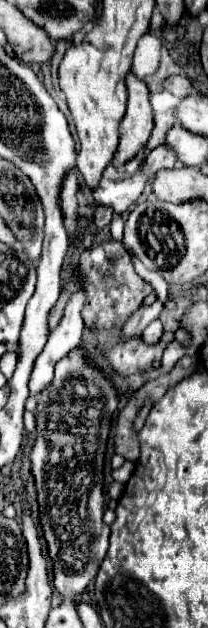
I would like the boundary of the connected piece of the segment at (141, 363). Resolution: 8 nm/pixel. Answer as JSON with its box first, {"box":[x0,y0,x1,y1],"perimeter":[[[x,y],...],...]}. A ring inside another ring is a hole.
{"box":[48,240,174,376],"perimeter":[[[106,240],[106,242],[92,244],[88,250],[82,252],[82,256],[78,260],[78,266],[76,266],[76,272],[80,272],[80,274],[76,274],[76,278],[68,278],[68,282],[62,284],[60,300],[50,310],[50,316],[48,316],[50,330],[54,330],[56,324],[62,320],[64,308],[66,308],[70,296],[74,292],[84,292],[86,294],[86,302],[84,302],[84,308],[82,308],[84,326],[88,330],[96,332],[96,342],[98,342],[96,348],[100,350],[102,358],[106,362],[110,362],[110,368],[116,374],[130,376],[130,374],[136,374],[140,370],[150,368],[154,360],[160,360],[166,344],[174,339],[174,332],[164,332],[156,346],[144,344],[140,340],[140,336],[134,336],[134,338],[128,338],[128,340],[120,338],[122,324],[130,318],[130,314],[134,310],[140,308],[142,298],[146,298],[152,292],[152,286],[134,272],[130,252],[116,240]]]}

